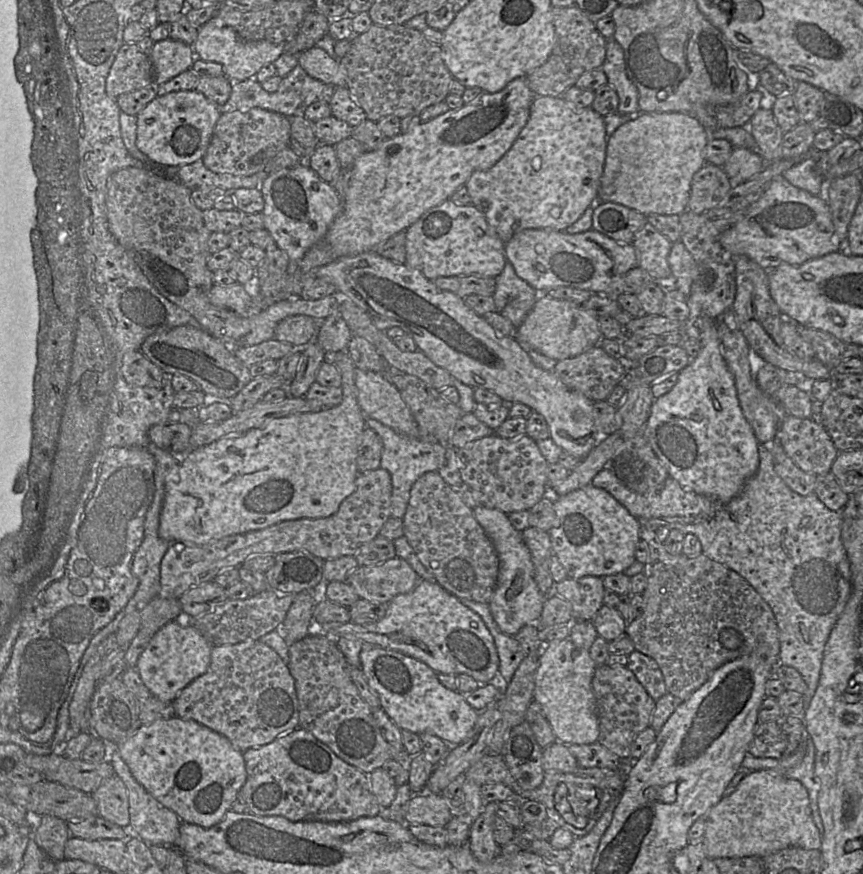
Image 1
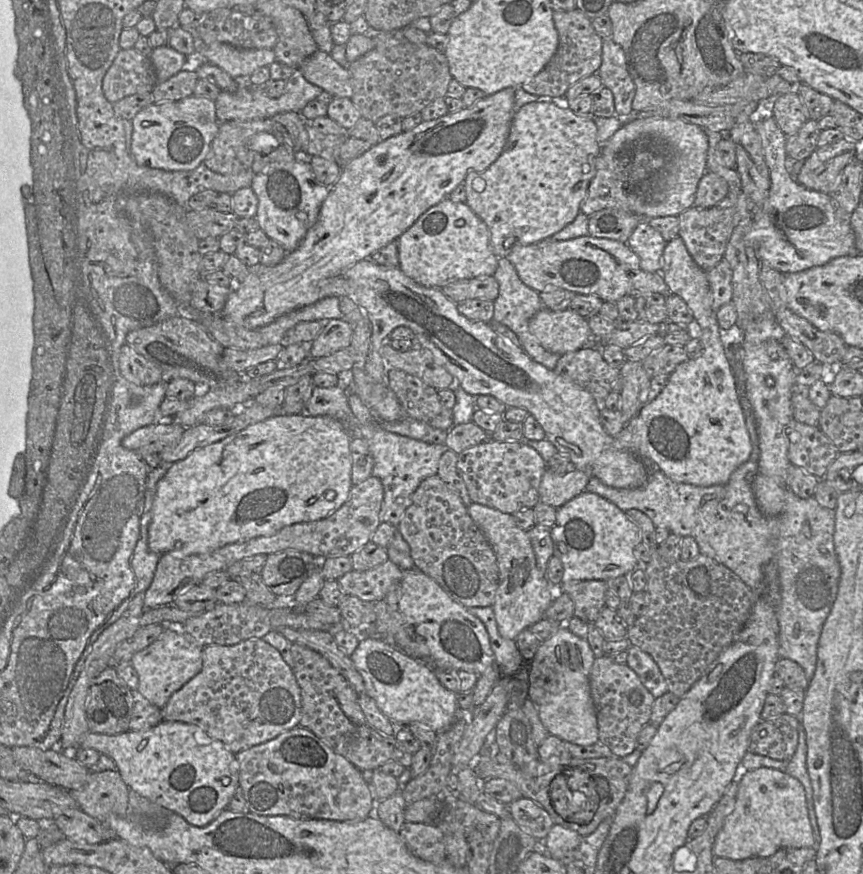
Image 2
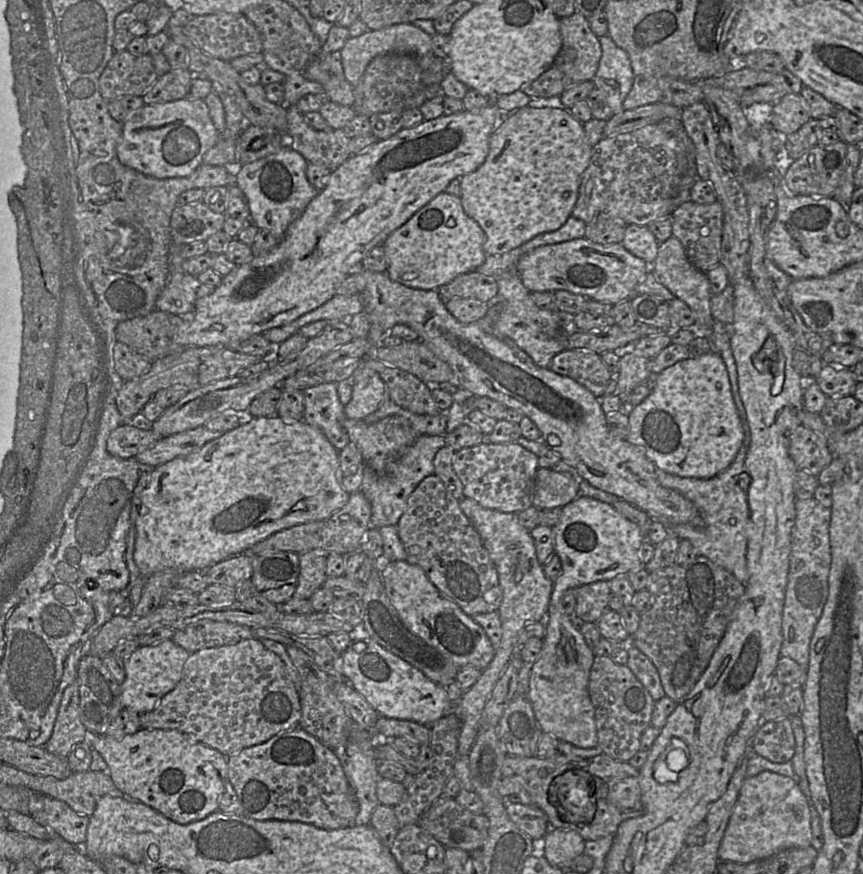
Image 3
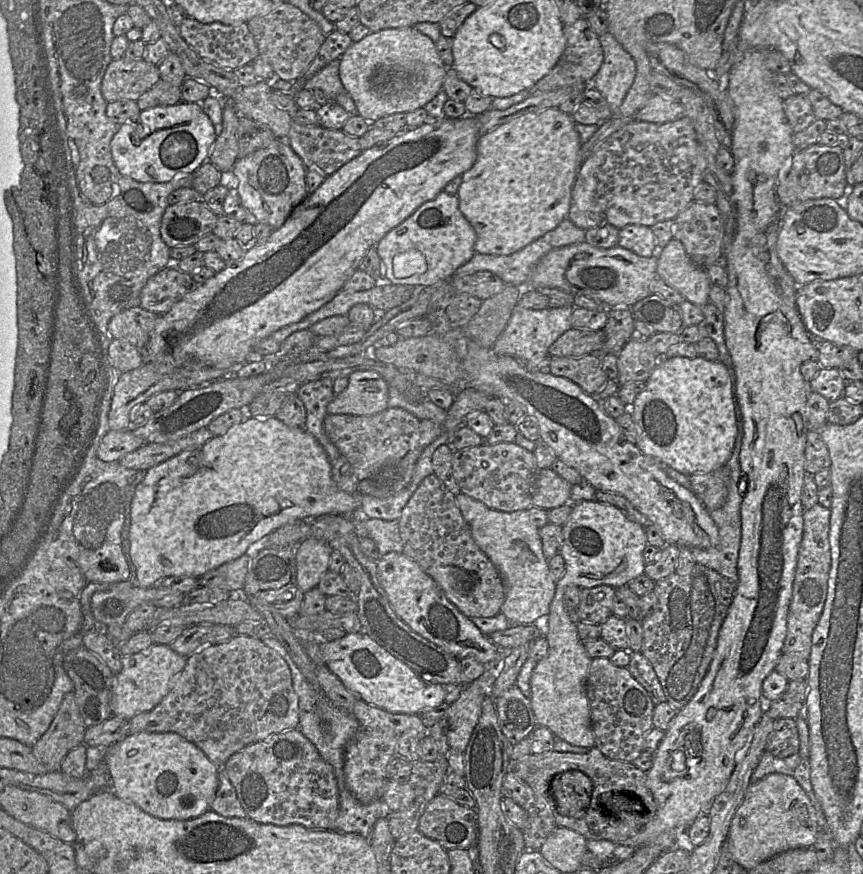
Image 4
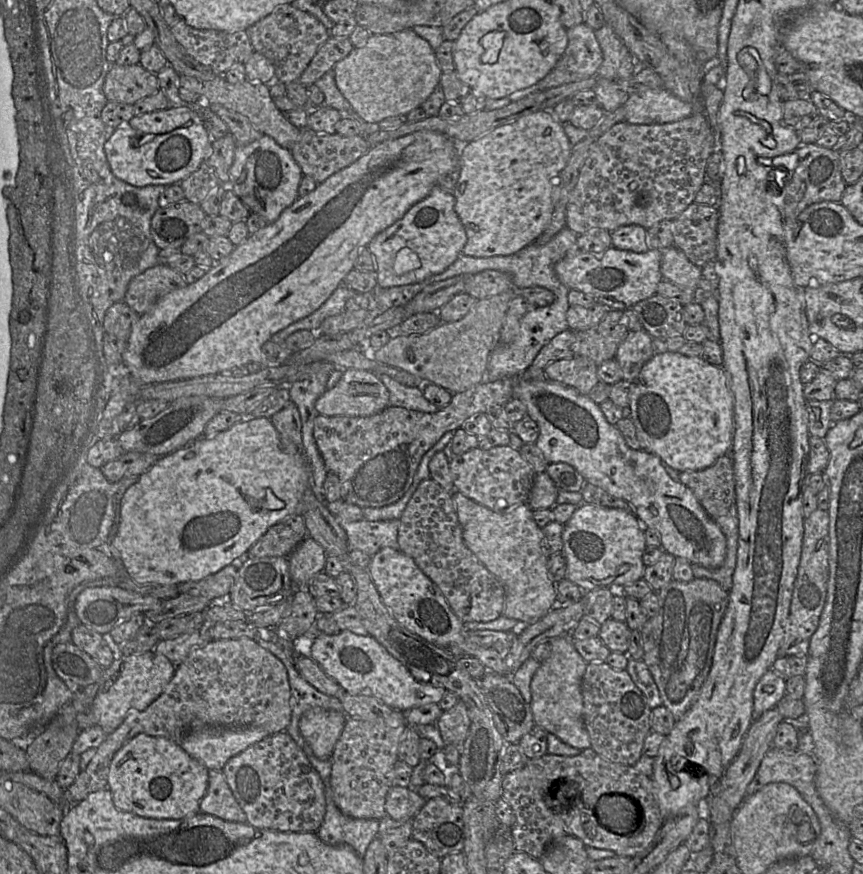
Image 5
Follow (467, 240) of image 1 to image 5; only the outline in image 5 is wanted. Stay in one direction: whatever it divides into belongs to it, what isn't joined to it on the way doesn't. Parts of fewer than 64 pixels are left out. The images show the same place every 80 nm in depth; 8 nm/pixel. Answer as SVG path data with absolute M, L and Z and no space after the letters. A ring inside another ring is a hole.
M434 186L427 197L368 243L367 249L376 263L378 288L425 282L453 264L462 254L466 242L465 227L455 210L454 195Z

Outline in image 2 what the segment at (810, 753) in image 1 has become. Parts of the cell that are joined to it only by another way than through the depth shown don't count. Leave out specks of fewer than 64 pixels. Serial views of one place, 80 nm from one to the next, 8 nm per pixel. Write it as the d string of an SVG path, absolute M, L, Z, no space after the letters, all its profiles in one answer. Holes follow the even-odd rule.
M800 724L798 731L797 749L792 758L788 761L785 773L796 778L804 787L808 807L808 816L813 829L814 840L816 846L818 846L818 844L821 841L821 836L814 808L813 788L807 771L806 759L807 759L806 735L804 729Z

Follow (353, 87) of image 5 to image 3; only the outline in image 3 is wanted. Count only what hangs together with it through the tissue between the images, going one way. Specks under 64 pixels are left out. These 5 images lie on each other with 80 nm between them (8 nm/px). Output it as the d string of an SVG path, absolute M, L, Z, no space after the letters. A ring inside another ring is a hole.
M412 23L394 24L380 30L369 30L358 37L350 37L340 51L345 79L355 87L368 64L379 55L408 53L416 57L423 57L433 54L432 37Z

